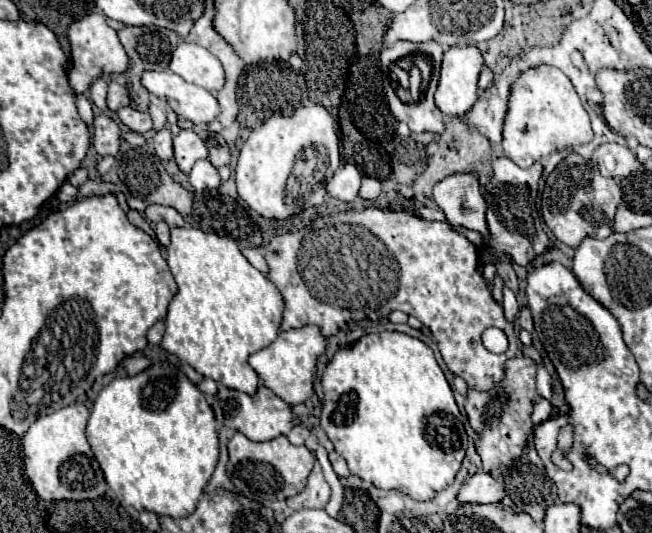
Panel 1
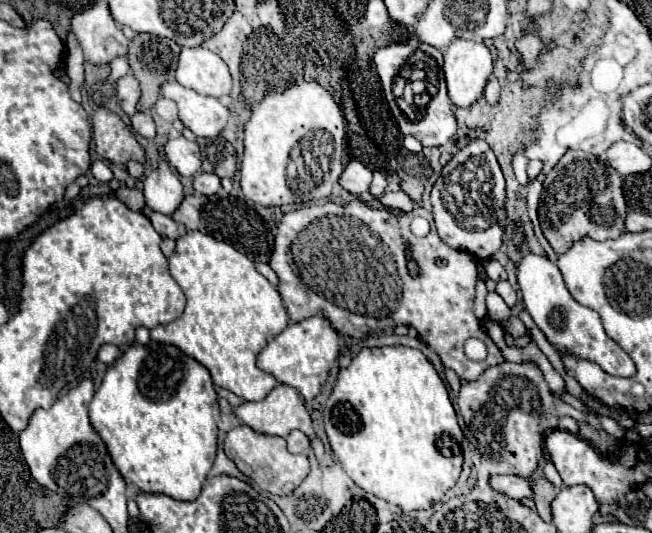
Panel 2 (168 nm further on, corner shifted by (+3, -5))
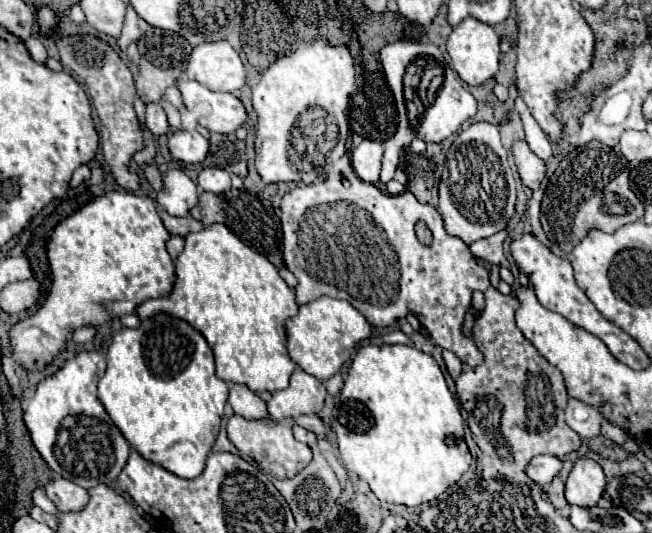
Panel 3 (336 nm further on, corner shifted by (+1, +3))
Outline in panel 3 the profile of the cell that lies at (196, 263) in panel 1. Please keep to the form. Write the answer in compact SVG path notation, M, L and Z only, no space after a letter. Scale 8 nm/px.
M211 225L199 233L189 233L185 237L185 249L175 261L175 283L167 297L147 299L137 305L135 315L139 319L147 319L155 313L169 313L187 323L191 323L197 331L203 333L209 347L215 355L217 377L227 383L243 383L251 391L281 391L289 387L289 377L295 371L297 363L287 353L287 333L285 321L295 317L299 311L295 291L287 287L281 279L277 267L263 257L261 253L249 249L241 239L237 239L225 225Z

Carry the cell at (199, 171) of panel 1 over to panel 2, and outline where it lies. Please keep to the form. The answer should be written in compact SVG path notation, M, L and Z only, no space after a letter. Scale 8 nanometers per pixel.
M197 173L193 177L193 185L195 185L195 191L201 195L215 195L221 189L219 177L215 173Z

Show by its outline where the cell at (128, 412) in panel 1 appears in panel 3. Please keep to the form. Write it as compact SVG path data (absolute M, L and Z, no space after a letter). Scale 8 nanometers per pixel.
M157 313L143 319L137 329L123 327L113 335L107 349L107 371L99 381L99 399L129 445L145 459L165 467L167 471L183 479L195 479L201 475L205 459L219 433L227 395L229 385L215 375L213 351L209 349L205 337L183 319Z

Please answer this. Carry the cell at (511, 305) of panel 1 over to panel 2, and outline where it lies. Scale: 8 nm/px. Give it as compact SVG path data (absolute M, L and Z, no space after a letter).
M499 281L497 283L497 293L503 297L503 301L513 309L515 303L517 303L517 293L515 289L509 285L509 281Z

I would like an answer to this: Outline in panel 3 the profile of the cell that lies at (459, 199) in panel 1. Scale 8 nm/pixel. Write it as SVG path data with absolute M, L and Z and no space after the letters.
M469 125L449 147L439 183L439 213L447 233L461 237L467 245L489 237L507 227L515 215L515 201L515 179L507 163L507 151L499 139L499 125Z

